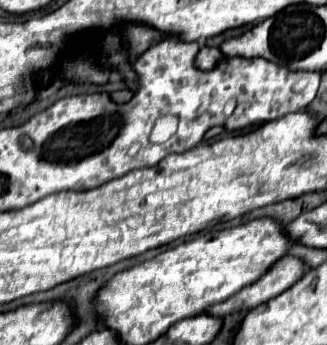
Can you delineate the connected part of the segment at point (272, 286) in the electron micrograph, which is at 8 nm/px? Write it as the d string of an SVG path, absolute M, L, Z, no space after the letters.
M286 256L282 262L278 262L278 266L274 266L274 270L270 270L270 274L266 274L266 278L262 278L262 282L254 282L254 286L246 286L246 290L240 290L238 294L234 294L234 298L222 302L222 306L210 306L210 310L206 312L214 316L228 316L232 312L256 308L282 294L282 290L294 286L304 276L304 272L306 272L306 264L300 258Z

